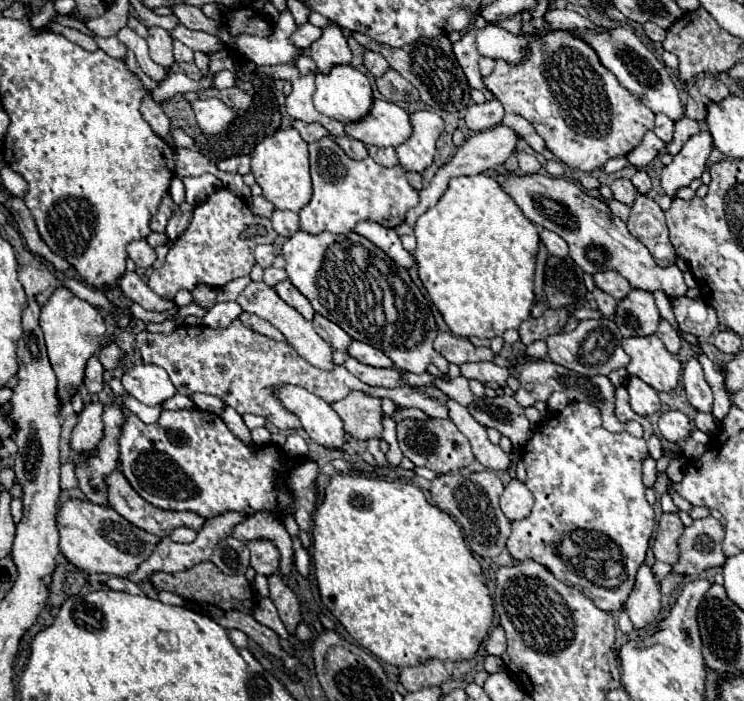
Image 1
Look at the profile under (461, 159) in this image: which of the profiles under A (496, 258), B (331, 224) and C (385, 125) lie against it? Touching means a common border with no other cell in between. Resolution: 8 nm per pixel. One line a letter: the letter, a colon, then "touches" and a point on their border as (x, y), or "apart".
A: touches (445, 191)
B: touches (413, 206)
C: apart

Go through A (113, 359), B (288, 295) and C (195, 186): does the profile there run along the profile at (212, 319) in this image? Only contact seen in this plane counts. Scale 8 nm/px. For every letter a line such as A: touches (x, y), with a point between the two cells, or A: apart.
A: apart
B: apart
C: apart

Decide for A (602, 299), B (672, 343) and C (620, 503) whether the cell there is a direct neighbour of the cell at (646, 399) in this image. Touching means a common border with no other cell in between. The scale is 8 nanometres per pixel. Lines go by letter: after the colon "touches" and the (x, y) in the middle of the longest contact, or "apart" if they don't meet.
A: apart
B: apart
C: touches (629, 404)

